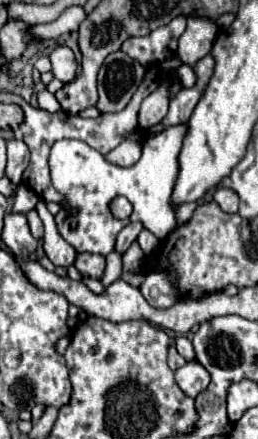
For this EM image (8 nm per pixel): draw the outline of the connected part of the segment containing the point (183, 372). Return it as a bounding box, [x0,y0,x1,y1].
[175,361,211,397]

